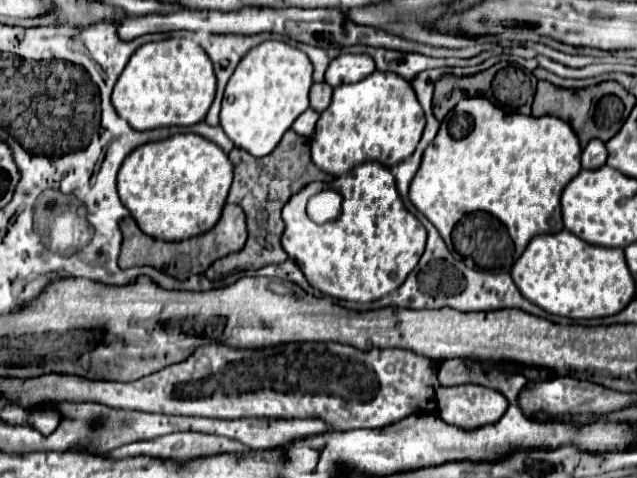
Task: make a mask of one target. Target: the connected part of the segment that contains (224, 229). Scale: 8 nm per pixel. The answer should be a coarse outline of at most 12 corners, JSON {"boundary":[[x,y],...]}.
{"boundary":[[225,205],[215,229],[185,243],[151,239],[127,217],[127,269],[175,279],[241,251],[245,213]]}

